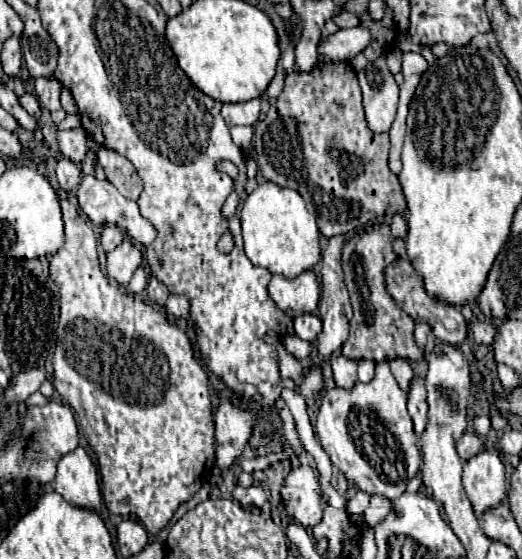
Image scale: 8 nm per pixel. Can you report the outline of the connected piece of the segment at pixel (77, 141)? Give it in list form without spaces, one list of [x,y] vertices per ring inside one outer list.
[[[84,129],[58,131],[58,145],[60,145],[60,153],[74,163],[80,163],[88,153]]]

